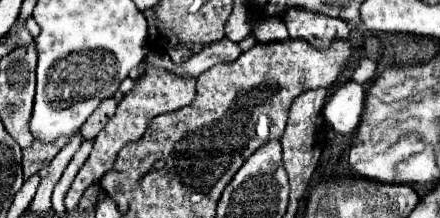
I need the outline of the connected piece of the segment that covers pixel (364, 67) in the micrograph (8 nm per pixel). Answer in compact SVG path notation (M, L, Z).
M364 58L364 60L360 60L358 68L354 70L352 80L358 80L360 84L364 84L364 82L370 82L374 78L374 74L376 74L376 62Z

